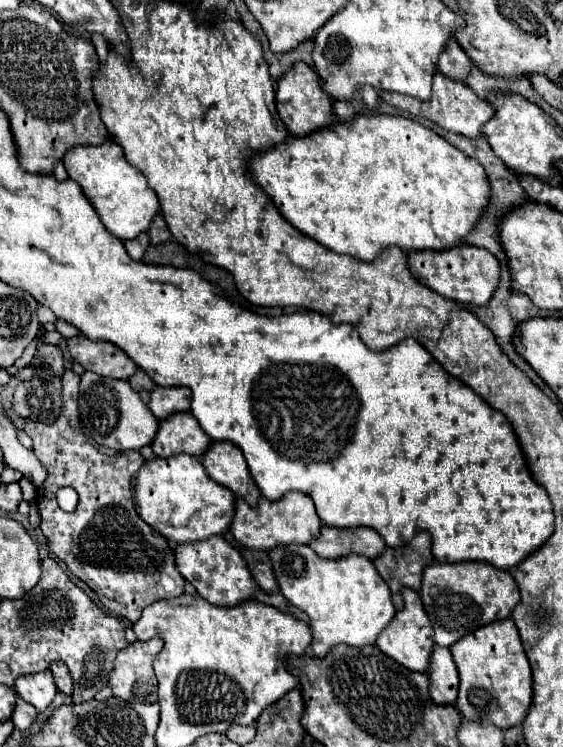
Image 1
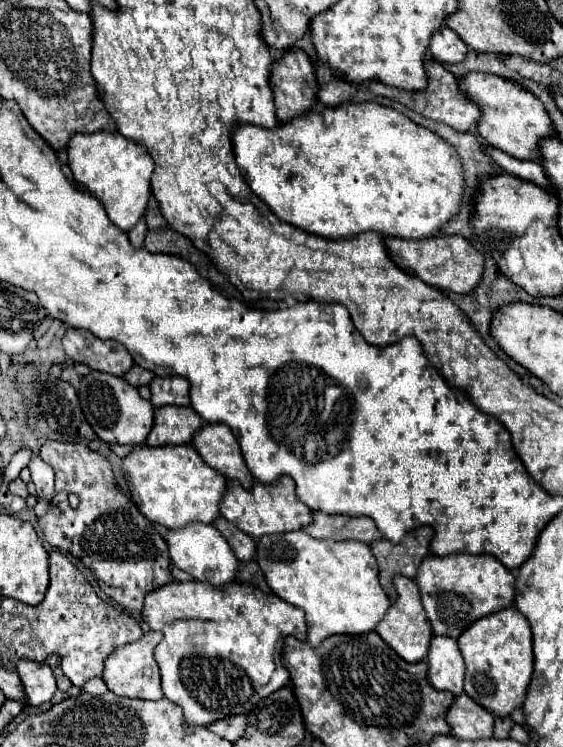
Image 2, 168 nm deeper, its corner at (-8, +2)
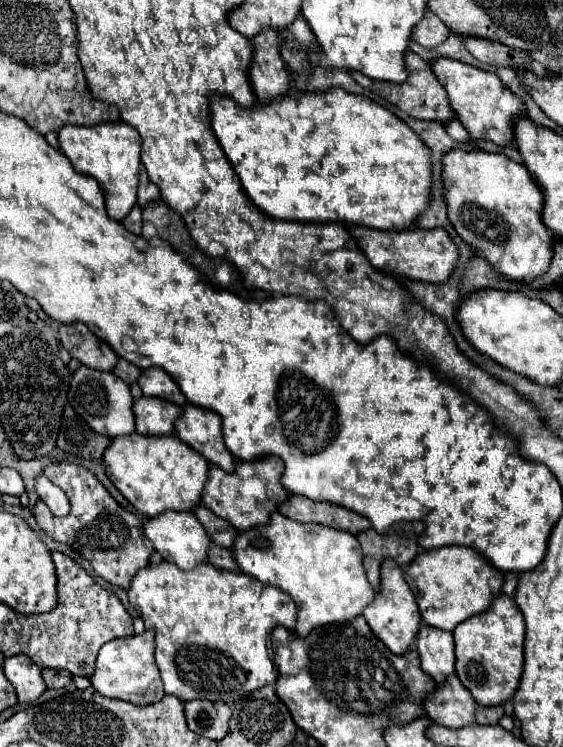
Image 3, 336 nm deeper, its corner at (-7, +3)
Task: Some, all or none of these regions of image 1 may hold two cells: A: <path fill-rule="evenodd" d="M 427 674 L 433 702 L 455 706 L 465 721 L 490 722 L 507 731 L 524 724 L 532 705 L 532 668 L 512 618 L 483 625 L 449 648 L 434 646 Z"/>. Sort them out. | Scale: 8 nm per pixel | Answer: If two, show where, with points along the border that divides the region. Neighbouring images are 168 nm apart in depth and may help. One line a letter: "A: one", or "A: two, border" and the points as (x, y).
A: two, border (449, 648), (459, 676), (455, 705)

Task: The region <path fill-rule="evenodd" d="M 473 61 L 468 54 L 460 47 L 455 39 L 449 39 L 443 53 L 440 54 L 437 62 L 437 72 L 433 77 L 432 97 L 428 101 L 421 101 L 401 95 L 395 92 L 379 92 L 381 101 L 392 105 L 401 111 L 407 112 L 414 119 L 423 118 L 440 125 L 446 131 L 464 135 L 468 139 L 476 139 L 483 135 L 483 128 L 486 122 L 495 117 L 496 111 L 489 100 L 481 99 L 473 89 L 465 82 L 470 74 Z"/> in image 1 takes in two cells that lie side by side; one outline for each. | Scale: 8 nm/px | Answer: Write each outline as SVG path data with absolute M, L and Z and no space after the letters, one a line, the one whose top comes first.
M449 39L443 53L440 54L437 62L437 72L453 79L453 81L465 82L470 74L473 61L468 54L460 47L455 39Z
M436 72L433 77L432 97L428 101L421 101L409 97L409 95L395 92L384 91L379 92L379 94L381 101L407 112L414 119L427 119L440 125L446 131L464 135L464 137L474 140L483 135L485 123L493 119L496 113L489 100L478 97L466 82L453 81L453 79L441 75L440 72Z

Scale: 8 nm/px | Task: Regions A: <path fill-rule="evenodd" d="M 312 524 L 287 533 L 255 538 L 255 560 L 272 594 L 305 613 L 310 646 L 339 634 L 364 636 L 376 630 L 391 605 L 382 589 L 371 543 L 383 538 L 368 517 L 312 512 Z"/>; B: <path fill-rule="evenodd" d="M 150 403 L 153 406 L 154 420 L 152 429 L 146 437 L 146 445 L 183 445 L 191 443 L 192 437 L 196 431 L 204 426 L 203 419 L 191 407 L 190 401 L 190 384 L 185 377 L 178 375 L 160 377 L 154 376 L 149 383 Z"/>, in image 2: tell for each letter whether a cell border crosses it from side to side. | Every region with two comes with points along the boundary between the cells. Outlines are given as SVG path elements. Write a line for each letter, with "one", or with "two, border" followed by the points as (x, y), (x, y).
A: two, border (302, 530), (315, 538), (352, 539), (369, 546)
B: two, border (190, 406), (170, 404), (153, 407)

